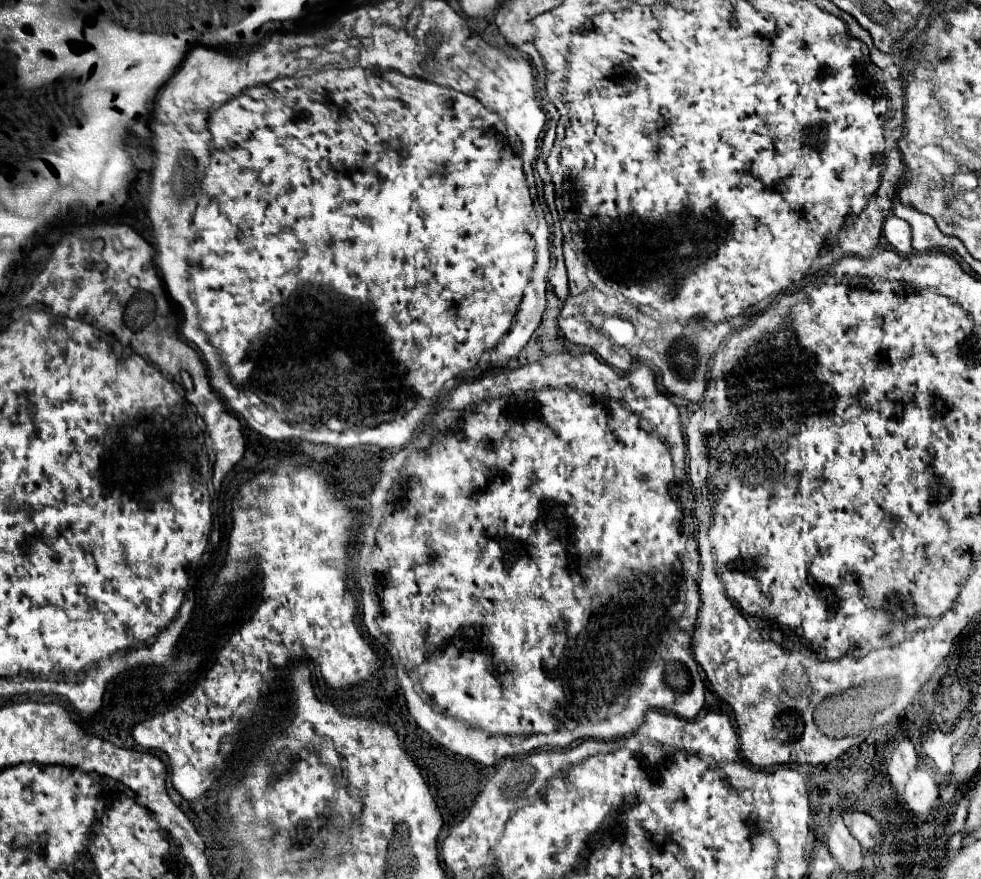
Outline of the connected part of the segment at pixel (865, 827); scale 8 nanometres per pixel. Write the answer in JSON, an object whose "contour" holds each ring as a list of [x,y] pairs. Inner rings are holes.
{"contour":[[[846,812],[850,818],[850,834],[860,842],[864,850],[872,850],[878,844],[878,824],[864,812]]]}

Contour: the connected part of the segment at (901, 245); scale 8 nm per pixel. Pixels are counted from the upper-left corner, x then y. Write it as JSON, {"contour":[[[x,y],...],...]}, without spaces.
{"contour":[[[890,214],[884,222],[884,238],[904,256],[912,254],[912,246],[910,246],[910,228],[906,220],[896,218],[894,214]]]}

